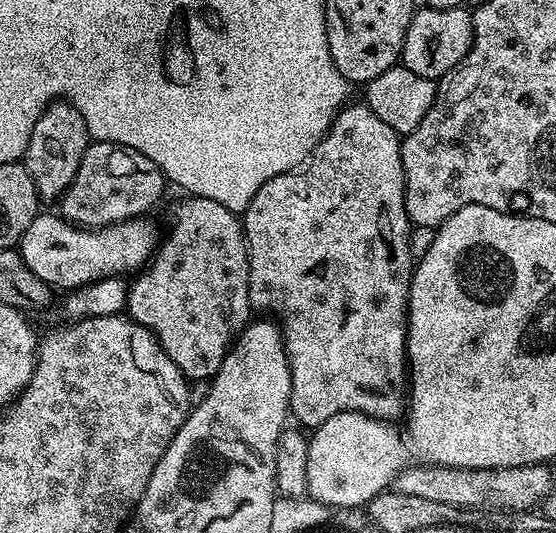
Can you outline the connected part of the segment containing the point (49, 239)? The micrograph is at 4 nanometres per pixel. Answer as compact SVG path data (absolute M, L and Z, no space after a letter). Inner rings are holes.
M39 212L32 224L28 224L16 249L24 264L28 264L28 268L55 291L73 292L79 286L91 285L101 278L133 275L149 263L158 248L160 230L158 234L150 216L129 218L111 226L83 228L54 214Z

